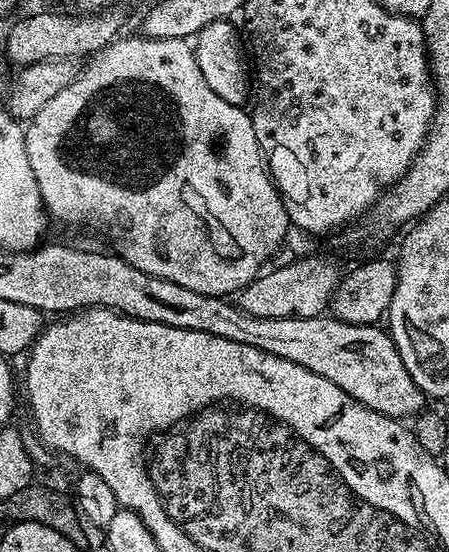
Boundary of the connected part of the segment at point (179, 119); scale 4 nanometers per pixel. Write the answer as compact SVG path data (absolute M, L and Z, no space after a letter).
M133 36L130 40L114 39L92 61L94 64L86 72L85 69L78 71L71 86L59 90L59 94L55 94L55 98L51 98L51 102L47 102L47 106L43 106L43 110L39 110L39 114L28 121L25 128L27 158L31 161L31 170L35 170L39 194L45 202L48 215L58 221L64 216L73 216L77 223L85 217L87 220L97 220L98 224L109 228L124 249L121 257L131 266L167 282L179 282L179 286L187 286L187 290L195 290L199 294L232 297L232 292L233 295L240 293L241 289L257 279L262 269L268 265L265 263L268 262L269 255L280 246L285 231L290 231L285 204L269 174L263 149L255 138L252 115L242 105L223 102L223 98L219 98L219 94L215 94L215 90L207 86L203 70L199 70L194 45L189 40L151 40L138 36Z

